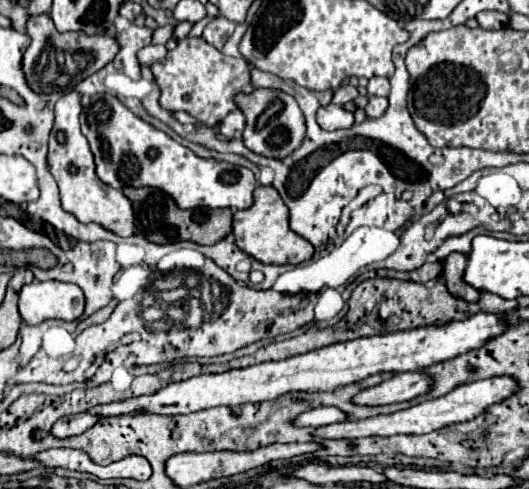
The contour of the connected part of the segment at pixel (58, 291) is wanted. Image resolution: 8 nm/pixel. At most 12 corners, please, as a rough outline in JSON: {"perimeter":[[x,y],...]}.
{"perimeter":[[33,281],[19,293],[27,325],[77,321],[85,297],[73,283]]}

